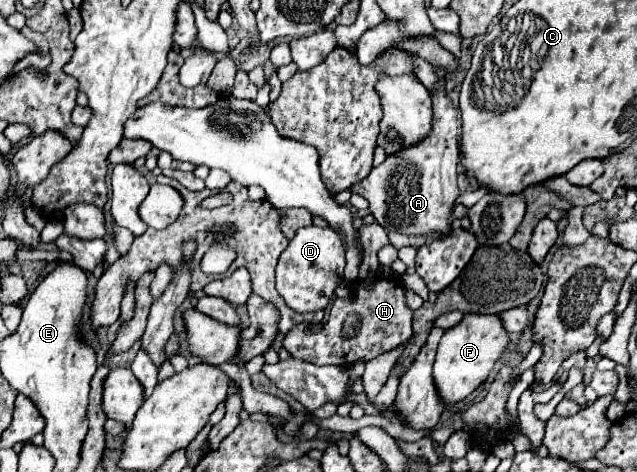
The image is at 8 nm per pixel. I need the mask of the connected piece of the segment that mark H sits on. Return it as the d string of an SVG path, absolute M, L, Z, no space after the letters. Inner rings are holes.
M376 278L376 284L370 290L364 290L362 286L352 286L352 300L336 298L330 308L330 320L326 322L324 330L318 334L306 332L308 324L294 326L284 336L284 348L300 360L312 362L312 364L338 364L338 366L350 366L352 362L364 358L372 360L378 354L384 354L392 348L396 348L402 342L408 342L412 336L412 314L414 310L406 306L406 290L396 284L396 280ZM354 312L360 320L354 336L342 336L342 324L346 316Z

